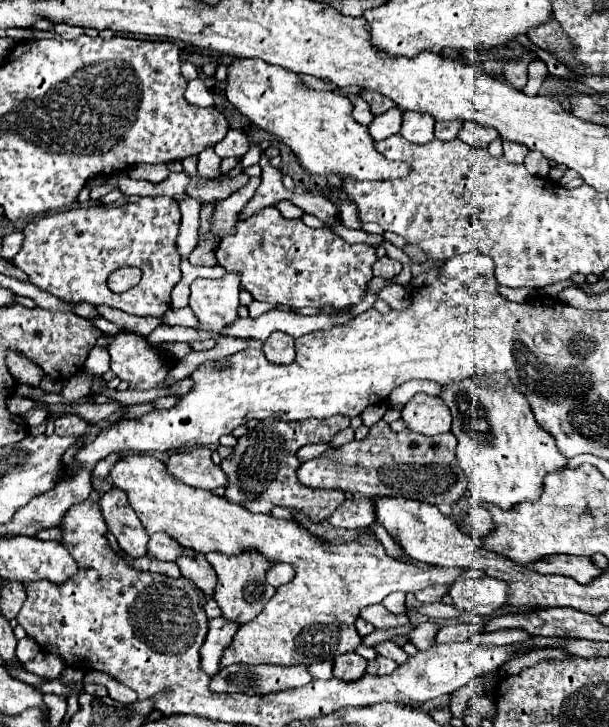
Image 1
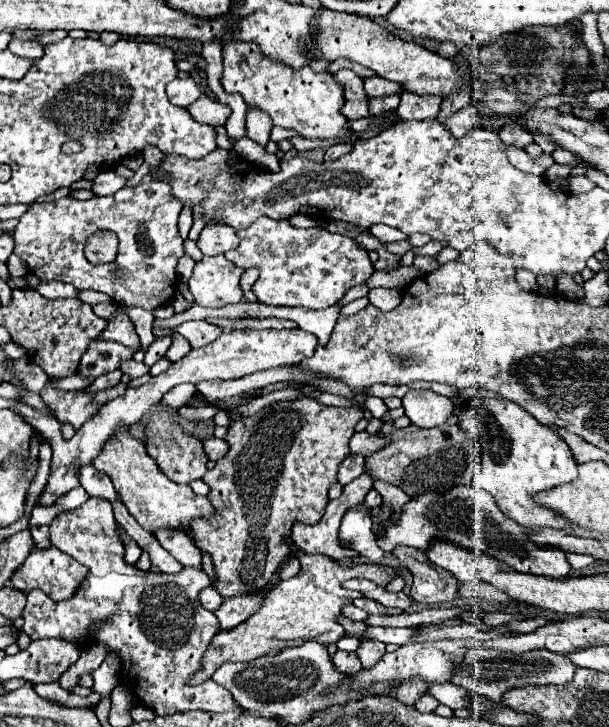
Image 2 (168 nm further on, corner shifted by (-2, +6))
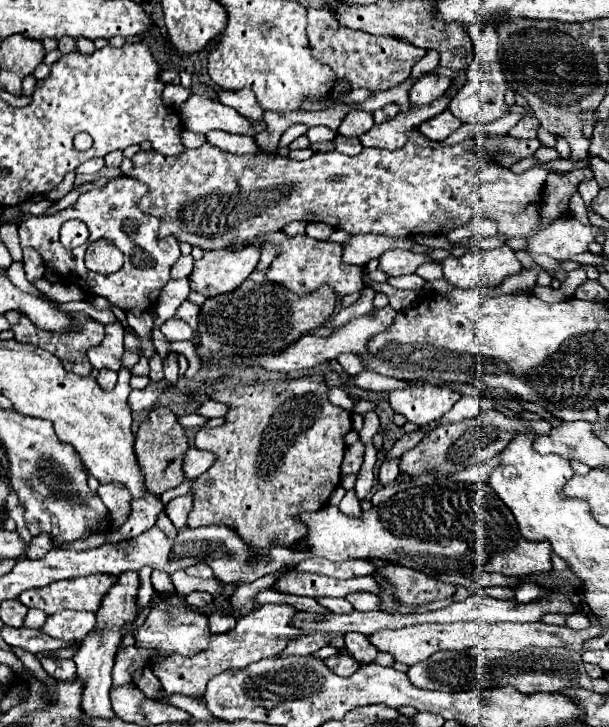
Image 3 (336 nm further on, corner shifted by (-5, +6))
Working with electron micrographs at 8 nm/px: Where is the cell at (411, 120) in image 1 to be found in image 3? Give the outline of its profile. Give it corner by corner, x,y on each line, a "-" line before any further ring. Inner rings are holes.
426,74
410,88
410,102
412,106
424,106
434,102
438,96
446,92
450,86
450,78
442,78
440,74

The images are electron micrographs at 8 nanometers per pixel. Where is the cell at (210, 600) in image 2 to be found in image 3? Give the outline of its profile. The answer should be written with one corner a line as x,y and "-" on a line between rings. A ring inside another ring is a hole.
190,592
186,594
186,604
192,604
196,608
204,608
204,604
208,604
208,600
212,600
212,596
208,592

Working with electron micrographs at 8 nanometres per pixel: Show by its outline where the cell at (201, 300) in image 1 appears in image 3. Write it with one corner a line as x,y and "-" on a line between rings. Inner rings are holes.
246,244
238,250
208,250
194,262
194,270
188,276
192,290
204,296
218,296
238,288
260,262
260,248

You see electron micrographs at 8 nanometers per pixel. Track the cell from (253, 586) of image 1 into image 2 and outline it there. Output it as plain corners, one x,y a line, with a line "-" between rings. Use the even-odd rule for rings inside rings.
303,396
293,402
275,402
255,416
231,422
225,438
229,452
203,476
211,486
209,500
217,508
217,516
209,516
209,520
193,520
193,538
211,556
215,568
213,588
223,598
259,594
265,590
277,566
289,556
289,546
283,544
283,538
291,534
291,526
297,520
305,524
317,524
321,520
329,504
327,492
337,482
341,462
351,454
349,438
361,418
363,412
357,408
325,406

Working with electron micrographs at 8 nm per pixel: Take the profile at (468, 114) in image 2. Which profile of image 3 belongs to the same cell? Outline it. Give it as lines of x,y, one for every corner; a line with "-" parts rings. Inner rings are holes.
444,110
442,114
438,114
438,116
422,122
422,124
418,126
418,130
420,130
426,138
430,138
430,140
444,140
444,138
448,138
460,124
462,124
462,122
456,120
456,116
452,116
450,110

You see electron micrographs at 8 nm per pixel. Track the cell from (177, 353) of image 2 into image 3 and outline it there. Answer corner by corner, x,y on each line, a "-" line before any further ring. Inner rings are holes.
170,354
164,360
164,374
166,374
166,382
168,384
176,384
178,382
178,356

